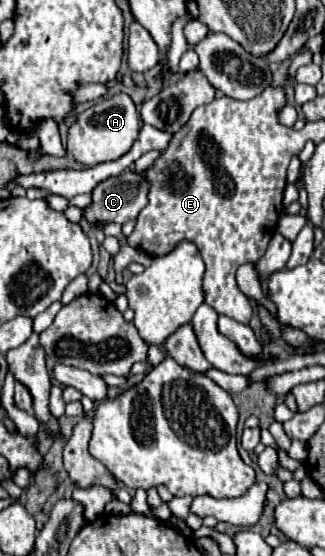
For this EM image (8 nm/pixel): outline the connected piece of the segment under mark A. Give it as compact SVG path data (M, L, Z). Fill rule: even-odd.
M126 93L114 95L114 97L106 99L104 103L98 103L94 107L86 109L78 117L78 121L72 123L70 133L68 133L68 147L66 147L68 157L72 157L74 161L78 161L86 167L114 161L130 151L130 145L138 137L140 125L142 125L140 113L138 113L136 105L132 103L132 99Z

